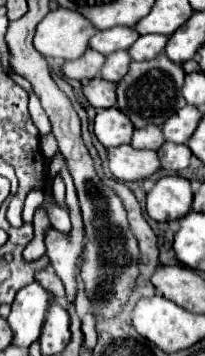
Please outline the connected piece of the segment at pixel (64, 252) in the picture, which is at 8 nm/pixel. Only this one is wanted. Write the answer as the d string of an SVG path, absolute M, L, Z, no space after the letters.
M68 168L60 170L66 187L65 203L72 222L72 232L68 236L56 236L56 229L51 229L45 236L46 254L50 262L56 262L56 274L64 282L66 298L74 304L78 290L80 290L80 268L78 258L82 253L82 240L84 240L84 224L79 208L72 176Z

